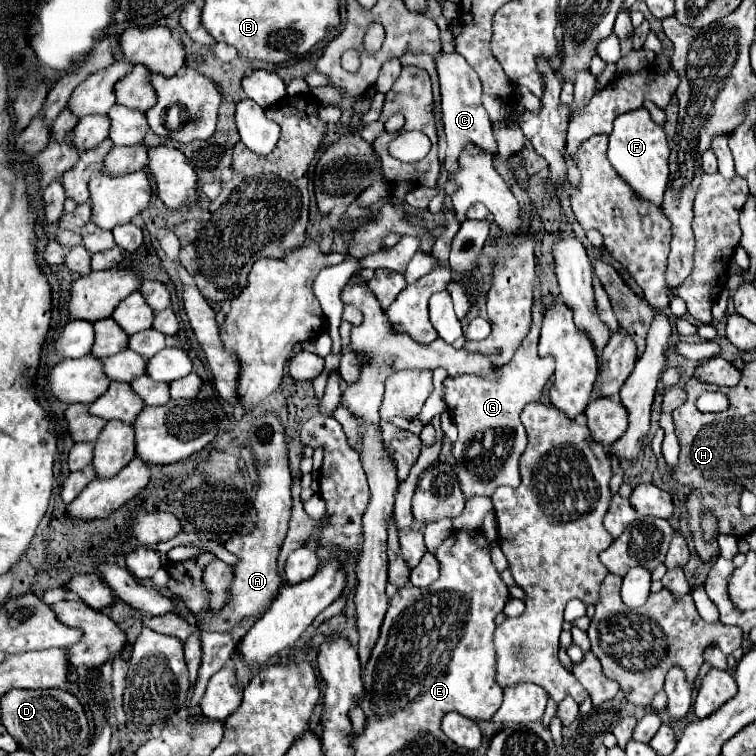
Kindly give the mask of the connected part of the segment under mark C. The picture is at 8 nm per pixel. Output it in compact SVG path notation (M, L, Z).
M439 52L435 62L437 62L437 72L439 72L439 82L441 82L443 125L447 139L445 166L449 172L455 172L457 170L457 158L459 158L465 144L473 142L475 146L479 146L491 154L495 152L497 144L493 138L489 116L481 104L481 82L479 82L479 76L475 74L475 70L457 52L451 52L451 54Z

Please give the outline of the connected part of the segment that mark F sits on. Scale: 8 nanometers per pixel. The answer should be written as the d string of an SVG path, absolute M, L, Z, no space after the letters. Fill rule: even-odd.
M645 108L621 114L615 118L615 128L609 136L609 150L607 158L615 172L623 176L623 180L631 186L635 196L641 196L641 200L647 200L655 204L657 208L663 202L663 192L667 188L669 180L669 168L667 168L667 158L669 158L669 146L667 146L667 136L663 128L659 128L649 112Z

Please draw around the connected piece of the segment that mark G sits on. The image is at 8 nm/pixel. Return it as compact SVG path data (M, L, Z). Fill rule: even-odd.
M535 300L533 324L507 366L501 366L493 376L459 376L445 380L445 402L459 428L459 438L453 444L455 472L461 490L467 498L491 496L499 486L519 486L519 456L527 446L527 432L521 424L525 404L541 398L541 392L553 376L555 364L551 356L539 358L537 342L545 306Z

